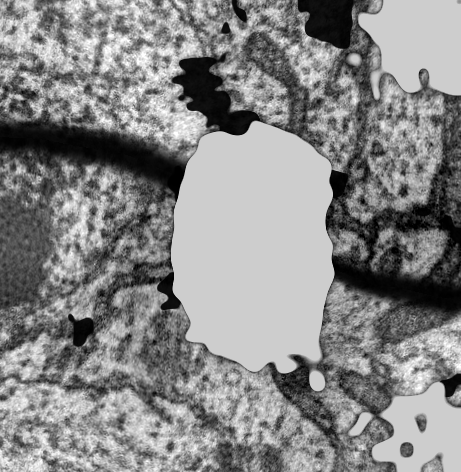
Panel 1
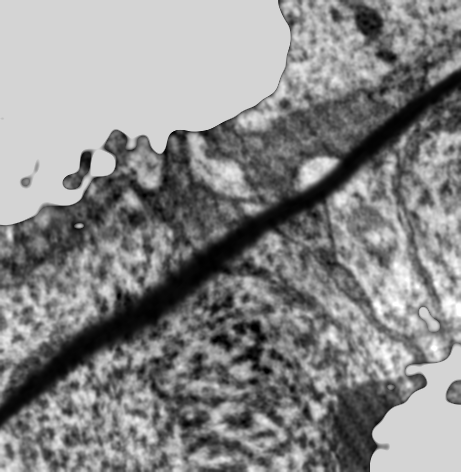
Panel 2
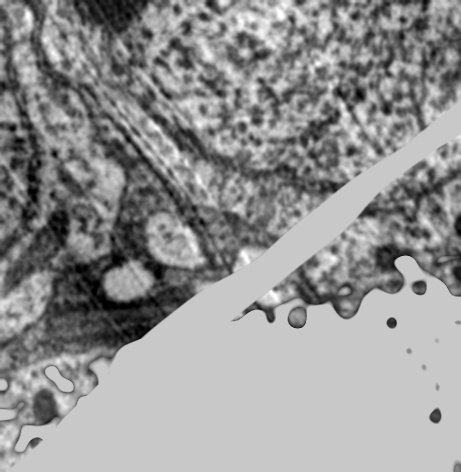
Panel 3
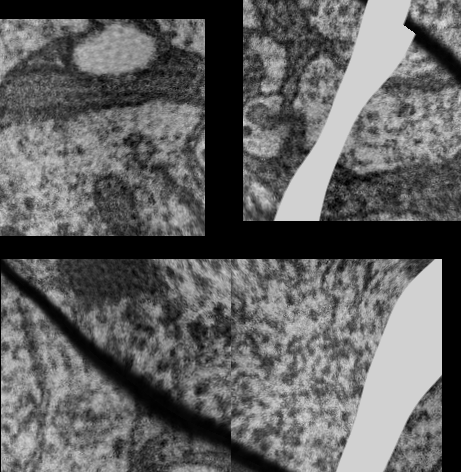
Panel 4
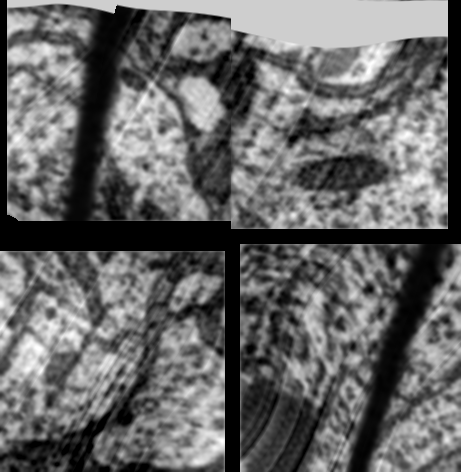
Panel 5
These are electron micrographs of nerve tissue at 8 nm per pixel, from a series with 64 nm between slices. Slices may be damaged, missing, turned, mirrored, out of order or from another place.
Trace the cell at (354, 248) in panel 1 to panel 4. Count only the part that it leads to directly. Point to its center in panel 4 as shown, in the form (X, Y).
(274, 59)

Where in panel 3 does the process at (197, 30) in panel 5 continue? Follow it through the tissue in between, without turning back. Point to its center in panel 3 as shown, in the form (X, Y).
(175, 245)

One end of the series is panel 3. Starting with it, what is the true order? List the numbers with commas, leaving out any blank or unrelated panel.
3, 2, 4, 5, 1

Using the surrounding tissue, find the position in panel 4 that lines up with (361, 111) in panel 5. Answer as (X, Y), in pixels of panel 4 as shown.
(178, 174)

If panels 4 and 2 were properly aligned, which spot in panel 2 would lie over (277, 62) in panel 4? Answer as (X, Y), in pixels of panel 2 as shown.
(195, 166)

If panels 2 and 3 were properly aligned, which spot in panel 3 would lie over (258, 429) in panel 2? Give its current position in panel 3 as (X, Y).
(241, 11)

